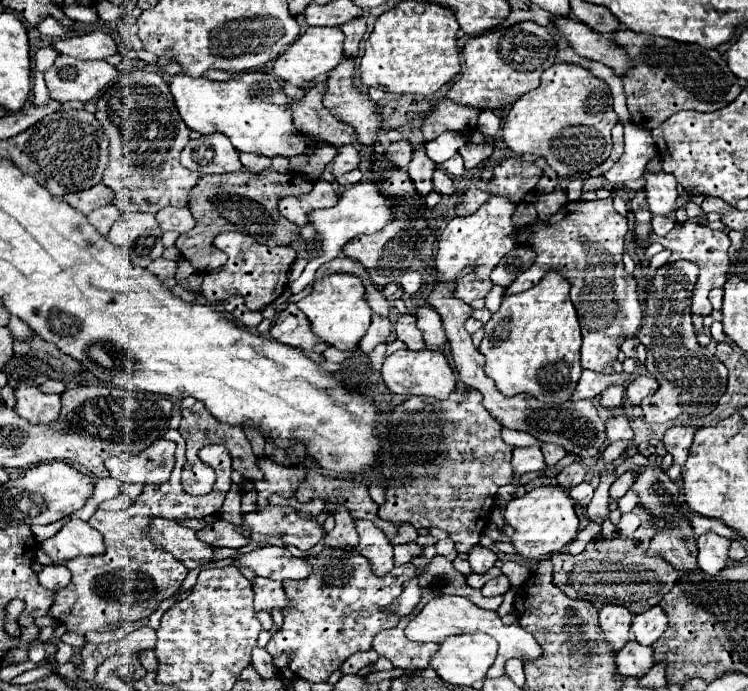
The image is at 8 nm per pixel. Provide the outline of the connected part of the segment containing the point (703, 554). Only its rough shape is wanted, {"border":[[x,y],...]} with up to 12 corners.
{"border":[[714,532],[698,538],[698,568],[710,576],[730,566],[730,540]]}

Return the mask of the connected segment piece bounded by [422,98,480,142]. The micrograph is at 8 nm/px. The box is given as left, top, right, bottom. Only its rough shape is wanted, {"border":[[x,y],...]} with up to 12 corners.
{"border":[[444,98],[422,124],[424,140],[474,132],[480,110]]}

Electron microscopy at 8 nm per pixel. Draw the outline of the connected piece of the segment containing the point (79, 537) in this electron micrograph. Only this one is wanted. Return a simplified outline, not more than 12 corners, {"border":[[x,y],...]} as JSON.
{"border":[[70,518],[42,542],[54,564],[104,554],[104,540],[88,522]]}

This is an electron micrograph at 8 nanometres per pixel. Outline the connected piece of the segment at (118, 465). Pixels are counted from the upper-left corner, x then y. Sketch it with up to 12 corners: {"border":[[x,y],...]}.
{"border":[[174,442],[106,460],[120,482],[162,484],[174,468]]}

